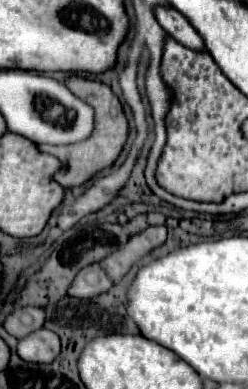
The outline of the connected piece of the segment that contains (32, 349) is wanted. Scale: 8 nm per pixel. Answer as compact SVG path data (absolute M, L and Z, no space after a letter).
M38 329L18 341L18 355L30 363L50 363L60 353L60 339L54 331Z

